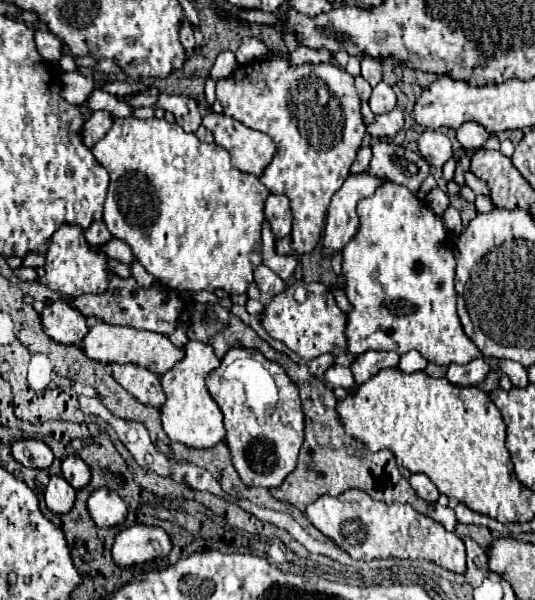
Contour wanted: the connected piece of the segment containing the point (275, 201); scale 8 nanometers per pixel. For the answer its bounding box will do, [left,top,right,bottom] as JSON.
[265,194,291,238]

